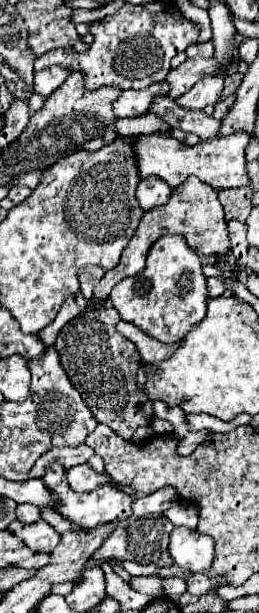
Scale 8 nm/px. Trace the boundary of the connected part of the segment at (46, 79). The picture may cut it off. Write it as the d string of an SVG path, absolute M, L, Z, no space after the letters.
M53 65L49 69L37 71L35 73L35 93L49 97L67 77L69 77L71 69L61 69L61 65Z

